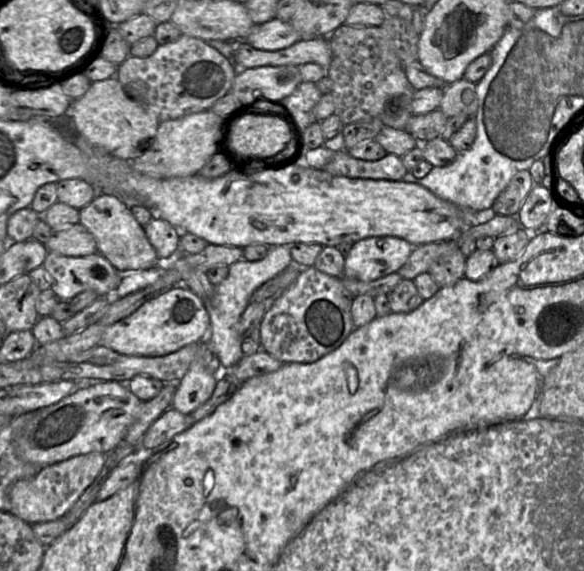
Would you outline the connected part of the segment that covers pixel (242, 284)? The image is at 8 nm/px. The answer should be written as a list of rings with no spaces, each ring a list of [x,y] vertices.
[[[294,244],[269,247],[266,257],[259,261],[241,259],[233,263],[229,266],[226,279],[215,286],[214,295],[210,299],[202,299],[209,313],[211,324],[211,340],[208,347],[218,356],[223,370],[236,365],[244,356],[241,349],[244,338],[237,331],[237,323],[250,303],[253,292],[292,264],[292,245]]]

